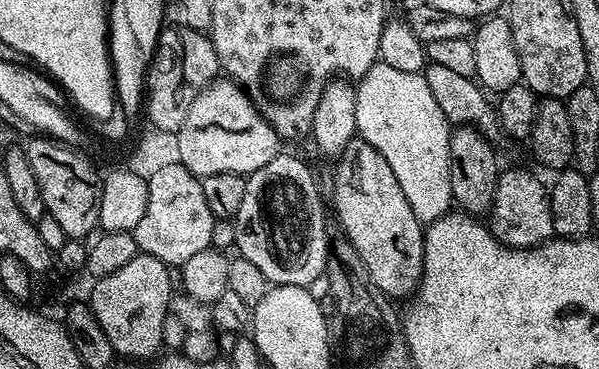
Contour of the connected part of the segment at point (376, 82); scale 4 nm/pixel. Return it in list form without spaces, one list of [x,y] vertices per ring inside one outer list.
[[[378,61],[358,81],[355,99],[358,137],[385,156],[419,221],[424,224],[438,221],[453,206],[450,152],[453,127],[445,112],[441,112],[433,92],[429,92],[426,77],[422,73],[401,72]]]

